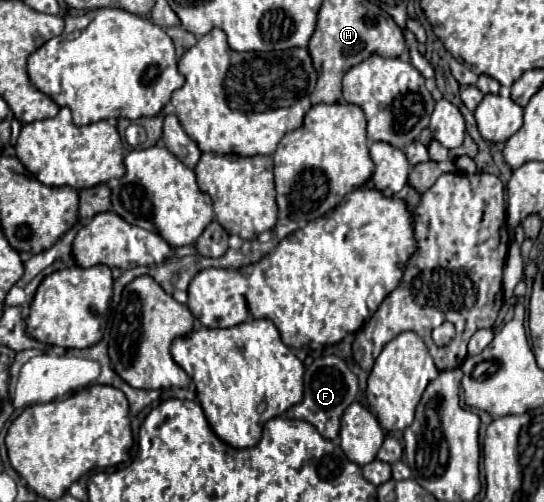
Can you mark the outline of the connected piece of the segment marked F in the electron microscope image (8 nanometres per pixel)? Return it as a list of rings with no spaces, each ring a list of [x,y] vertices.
[[[330,355],[314,359],[314,363],[304,373],[304,399],[302,403],[290,407],[286,417],[308,421],[320,431],[320,435],[336,441],[340,433],[340,417],[346,411],[346,407],[354,401],[356,391],[358,391],[358,379],[340,357]]]

